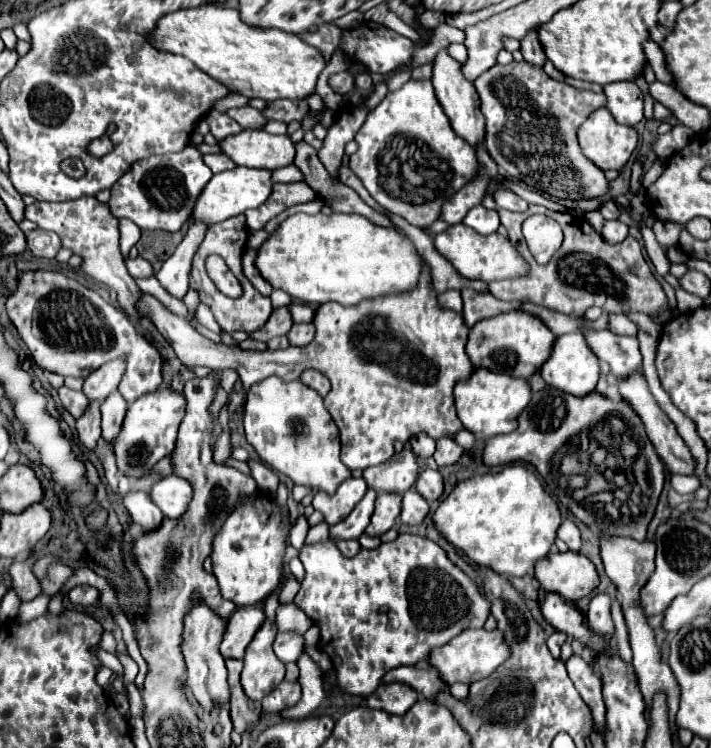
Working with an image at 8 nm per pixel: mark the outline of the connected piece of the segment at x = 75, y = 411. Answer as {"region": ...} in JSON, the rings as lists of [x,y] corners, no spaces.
{"region":[[[60,387],[60,389],[58,389],[58,395],[60,395],[60,401],[62,401],[64,409],[66,409],[74,419],[82,417],[82,411],[86,411],[86,407],[88,407],[86,395],[82,395],[80,391],[72,391],[72,389],[68,389],[68,387]]]}

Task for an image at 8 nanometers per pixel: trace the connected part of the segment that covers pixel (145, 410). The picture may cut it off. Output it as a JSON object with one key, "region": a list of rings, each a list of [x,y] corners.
{"region":[[[164,387],[154,393],[142,395],[128,407],[122,433],[114,443],[114,455],[118,469],[124,471],[128,477],[140,477],[150,471],[162,457],[170,455],[176,445],[178,427],[186,413],[186,397],[170,387]]]}

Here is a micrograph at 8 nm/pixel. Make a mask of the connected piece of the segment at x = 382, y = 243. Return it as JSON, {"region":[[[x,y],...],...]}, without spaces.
{"region":[[[292,215],[284,219],[276,231],[260,245],[258,255],[254,259],[260,275],[274,287],[286,291],[292,301],[302,301],[310,305],[322,305],[328,301],[336,301],[342,305],[356,305],[364,299],[372,299],[378,295],[402,293],[412,289],[418,283],[418,275],[422,269],[422,257],[416,253],[410,239],[398,235],[394,229],[384,229],[370,223],[362,215]]]}

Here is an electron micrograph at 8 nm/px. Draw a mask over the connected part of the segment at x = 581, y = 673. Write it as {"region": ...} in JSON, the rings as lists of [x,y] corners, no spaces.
{"region":[[[574,653],[568,661],[564,661],[564,665],[566,665],[570,681],[574,683],[574,687],[578,689],[578,693],[586,701],[586,705],[592,709],[596,727],[602,731],[604,729],[606,707],[604,707],[604,699],[602,699],[602,681],[600,681],[600,677],[594,671],[590,671],[586,659],[578,653]]]}

